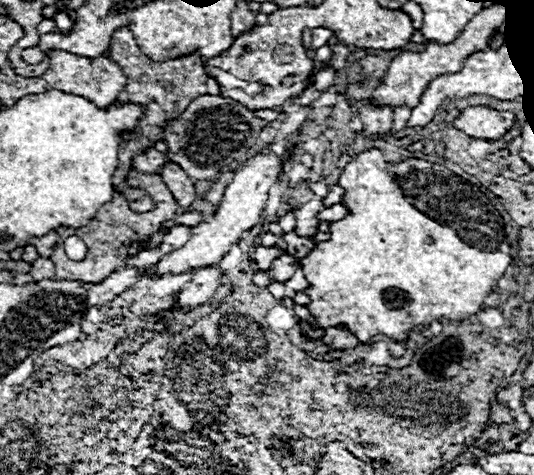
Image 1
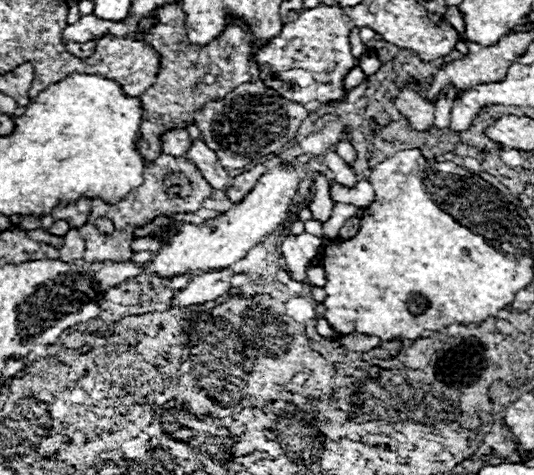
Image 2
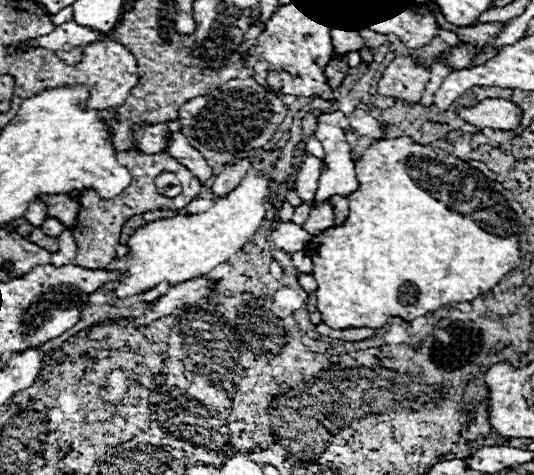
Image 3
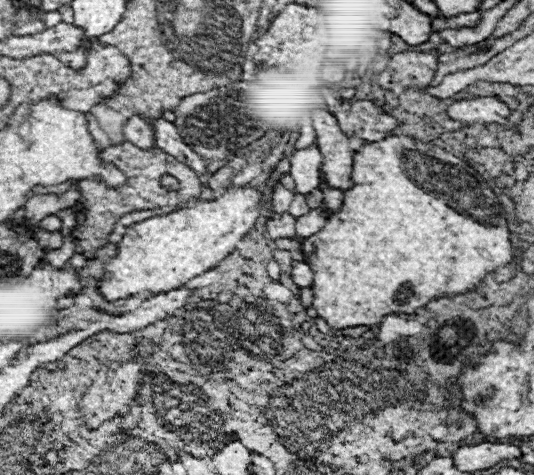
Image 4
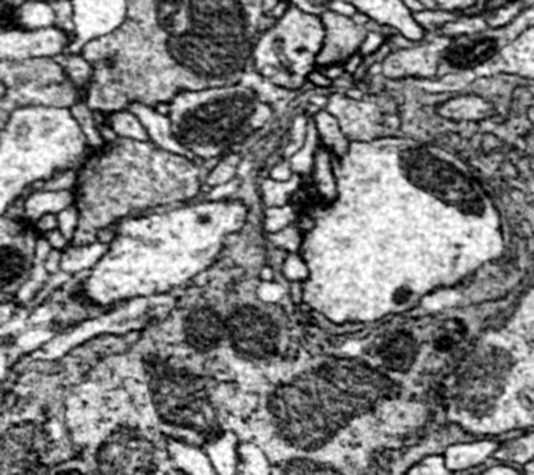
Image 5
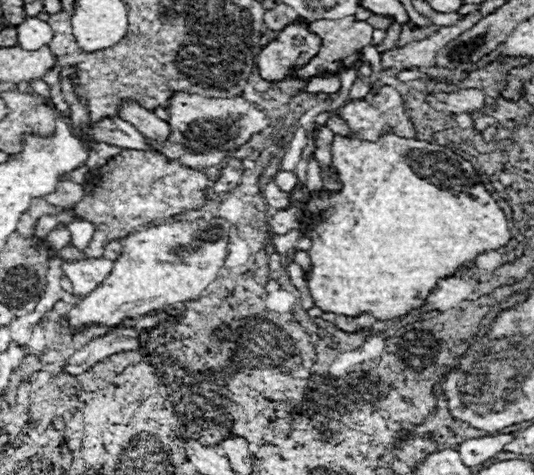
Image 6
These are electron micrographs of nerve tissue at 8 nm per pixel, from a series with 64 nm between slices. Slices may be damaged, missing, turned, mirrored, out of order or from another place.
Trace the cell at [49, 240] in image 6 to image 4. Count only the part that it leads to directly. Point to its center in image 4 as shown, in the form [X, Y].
[52, 224]

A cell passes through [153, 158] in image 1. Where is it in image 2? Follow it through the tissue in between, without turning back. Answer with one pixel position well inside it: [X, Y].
[177, 143]

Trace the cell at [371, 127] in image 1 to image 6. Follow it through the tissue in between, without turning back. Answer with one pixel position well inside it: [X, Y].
[417, 55]

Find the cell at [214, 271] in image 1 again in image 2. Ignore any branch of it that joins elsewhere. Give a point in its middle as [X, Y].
[213, 285]

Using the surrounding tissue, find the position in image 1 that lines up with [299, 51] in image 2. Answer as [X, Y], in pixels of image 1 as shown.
[253, 56]

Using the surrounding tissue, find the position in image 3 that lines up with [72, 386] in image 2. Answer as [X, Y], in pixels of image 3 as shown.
[72, 392]

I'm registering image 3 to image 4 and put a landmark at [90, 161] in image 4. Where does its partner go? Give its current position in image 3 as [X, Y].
[90, 161]

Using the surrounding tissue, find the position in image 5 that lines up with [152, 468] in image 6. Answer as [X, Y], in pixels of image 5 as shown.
[127, 454]

